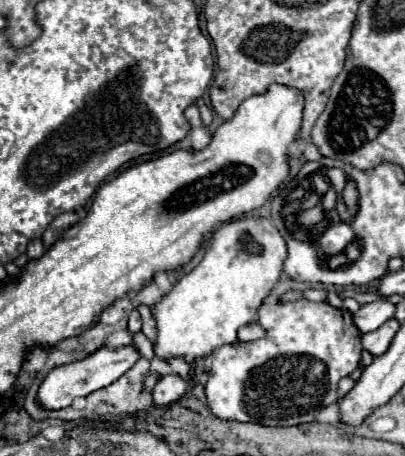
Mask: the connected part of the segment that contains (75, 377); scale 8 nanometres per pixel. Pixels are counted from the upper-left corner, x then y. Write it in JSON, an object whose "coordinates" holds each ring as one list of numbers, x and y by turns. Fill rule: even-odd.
{"coordinates":[[128,345,128,347,122,347,120,351,98,349,96,353,88,355,86,359,56,367,46,375,46,379,38,387,36,401,42,409,50,409,50,411,52,409,64,409,64,407,70,405,70,401,74,397,86,397,88,393,92,393,96,389,102,389,102,387,110,385,112,381,116,381,120,375,124,375,134,365,134,361,138,361,138,357,140,357,138,351,132,345]]}

